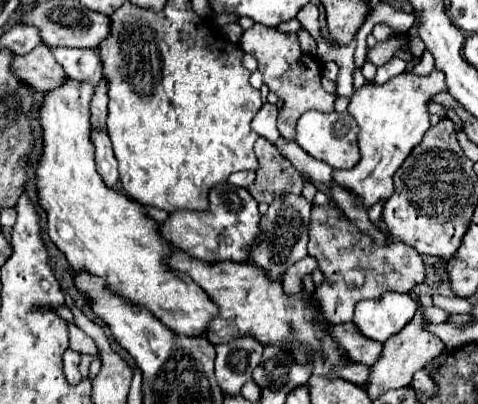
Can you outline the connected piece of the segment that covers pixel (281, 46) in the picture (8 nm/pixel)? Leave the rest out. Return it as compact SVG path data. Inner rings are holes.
M254 24L246 30L240 38L240 46L244 52L252 54L258 60L258 70L262 72L264 84L282 100L282 108L278 114L278 130L282 138L296 140L296 122L308 110L318 112L332 112L334 110L334 96L328 94L320 80L322 80L322 62L320 58L308 56L302 52L296 34L284 34L276 28L268 28L262 24Z

